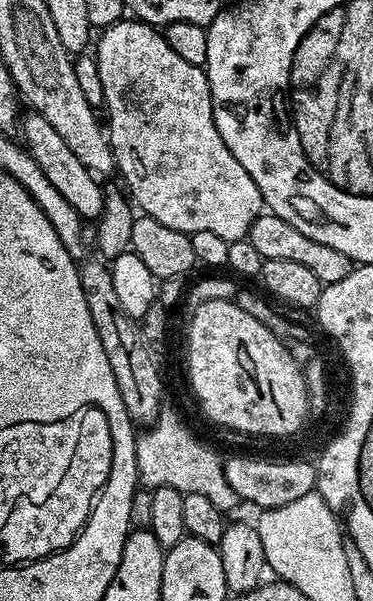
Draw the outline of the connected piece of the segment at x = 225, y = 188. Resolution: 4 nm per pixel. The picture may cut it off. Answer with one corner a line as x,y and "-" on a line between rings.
136,17
120,19
115,25
104,28
100,35
101,40
97,43
95,58
97,79
103,85
103,97
105,98
103,107
104,110
109,110
109,123
107,119
109,146
113,149
113,162
116,170
119,175
121,171
122,177
125,178
126,184
124,183
124,186
127,188
132,202
144,214
155,217
155,221
163,221
163,225
167,225
167,229
182,231
184,235
191,236
200,231
206,231
207,233
216,233
229,244
246,238
251,225
263,211
259,185
255,185
255,181
251,181
251,173
247,173
247,169
243,169
243,165
239,165
239,161
235,161
231,149
227,149
227,145
223,145
223,137
219,137
219,129
215,129
211,89
205,76
204,67
196,67
191,65
191,61
183,61
183,57
179,57
179,53
175,53
175,49
171,49
171,45
167,45
164,34
158,28
153,27
150,23
143,23

